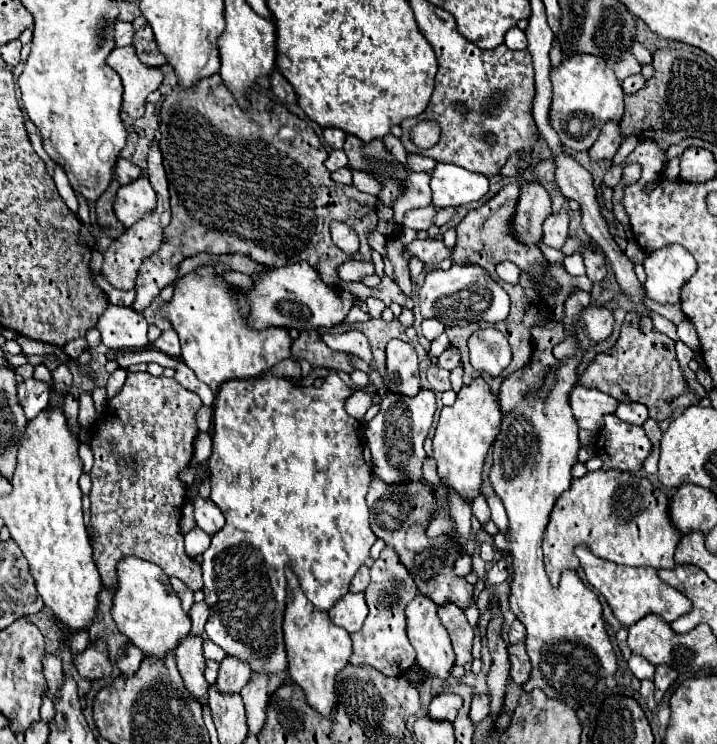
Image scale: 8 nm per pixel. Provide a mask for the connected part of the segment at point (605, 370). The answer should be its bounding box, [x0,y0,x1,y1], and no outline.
[580,310,700,422]

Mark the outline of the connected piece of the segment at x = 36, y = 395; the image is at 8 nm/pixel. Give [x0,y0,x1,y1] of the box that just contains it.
[18,378,50,420]

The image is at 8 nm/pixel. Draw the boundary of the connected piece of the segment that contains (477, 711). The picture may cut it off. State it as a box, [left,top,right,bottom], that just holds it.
[470,694,490,724]

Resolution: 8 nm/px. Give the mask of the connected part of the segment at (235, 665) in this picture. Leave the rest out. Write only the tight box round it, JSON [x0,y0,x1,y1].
[216,655,252,694]

